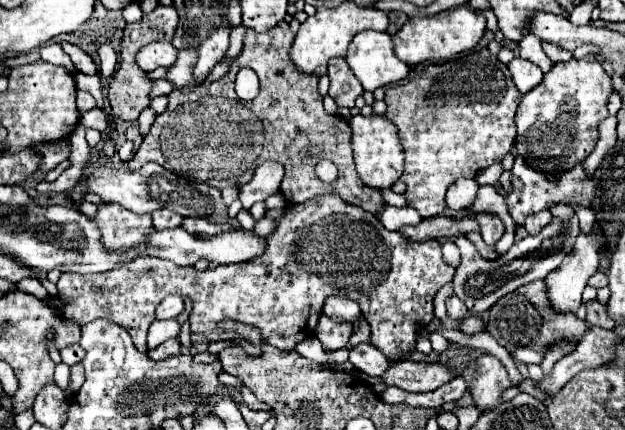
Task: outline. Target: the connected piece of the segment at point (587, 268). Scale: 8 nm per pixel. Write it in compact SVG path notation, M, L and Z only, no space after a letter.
M578 233L572 253L568 253L560 267L546 277L548 299L552 301L554 309L576 311L580 307L582 291L588 279L598 271L600 251L602 243L598 233Z

